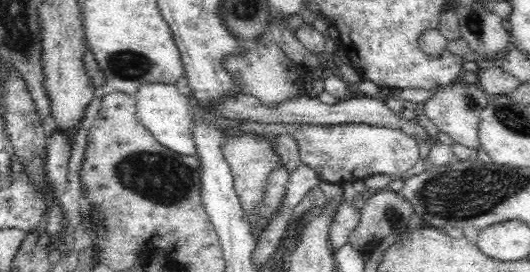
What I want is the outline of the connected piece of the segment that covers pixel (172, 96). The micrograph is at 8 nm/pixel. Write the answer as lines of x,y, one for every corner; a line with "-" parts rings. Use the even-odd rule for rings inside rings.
146,84
138,89
135,94
135,107
137,108
138,120
152,133
152,137
165,148
180,154
181,156
197,156
194,136
191,132
192,120
195,111
192,110
190,99
176,90
176,86
170,84

